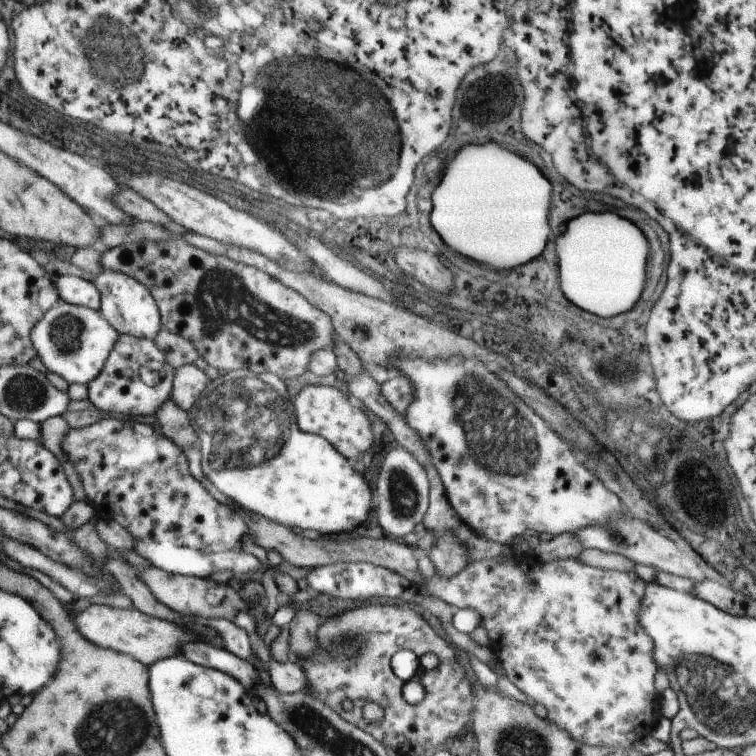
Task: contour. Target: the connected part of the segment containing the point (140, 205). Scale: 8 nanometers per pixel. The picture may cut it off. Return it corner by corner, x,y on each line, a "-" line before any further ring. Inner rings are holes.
122,184
120,194
114,198
114,202
133,216
137,222
154,223
159,225
172,222
173,218
168,216
164,210
158,208
154,202
144,198
140,192
136,192
126,184

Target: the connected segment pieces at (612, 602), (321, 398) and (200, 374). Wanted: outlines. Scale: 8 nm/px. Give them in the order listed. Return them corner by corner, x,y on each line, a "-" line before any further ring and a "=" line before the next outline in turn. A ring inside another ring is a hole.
502,553
496,558
476,560
456,576
430,573
417,592
437,596
455,610
475,610
510,684
530,696
545,718
566,730
576,742
632,747
634,740
650,734
660,720
654,690
654,640
638,622
647,583
634,571
608,572
583,564
577,557
534,564
534,568
521,561
=
306,384
293,397
293,406
296,410
297,424
303,431
323,436
351,461
355,461
372,446
370,420
358,406
352,406
352,402
336,387
=
181,366
177,369
173,398
184,410
191,412
210,386
210,381
208,374
200,366

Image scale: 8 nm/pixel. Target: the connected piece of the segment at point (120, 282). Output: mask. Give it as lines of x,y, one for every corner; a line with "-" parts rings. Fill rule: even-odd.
116,270
103,271
95,279
103,296
102,311
111,323
121,332
138,338
150,338
156,341
158,334
164,329
161,305
157,301
154,292
138,278
116,272

